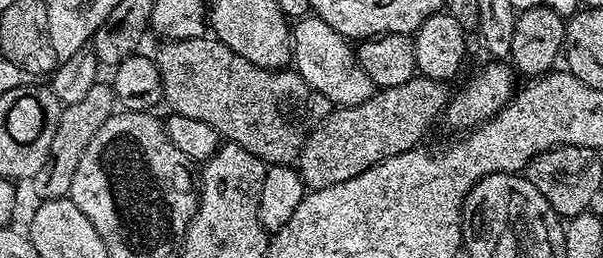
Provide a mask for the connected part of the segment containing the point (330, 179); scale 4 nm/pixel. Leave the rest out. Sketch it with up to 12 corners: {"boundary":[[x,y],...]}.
{"boundary":[[416,76],[331,109],[298,153],[310,190],[408,152],[447,83]]}

